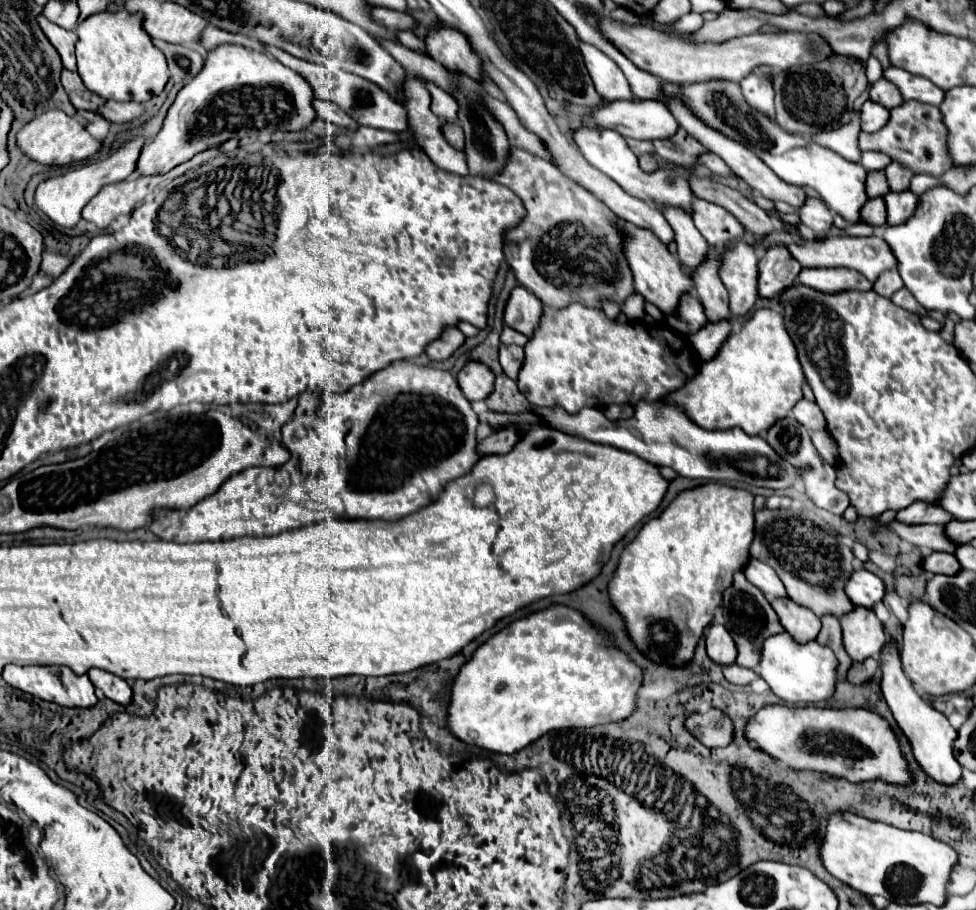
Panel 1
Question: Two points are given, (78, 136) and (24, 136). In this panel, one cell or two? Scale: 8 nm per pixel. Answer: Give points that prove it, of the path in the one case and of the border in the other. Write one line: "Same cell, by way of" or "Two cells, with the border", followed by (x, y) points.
Same cell, by way of (38, 127)

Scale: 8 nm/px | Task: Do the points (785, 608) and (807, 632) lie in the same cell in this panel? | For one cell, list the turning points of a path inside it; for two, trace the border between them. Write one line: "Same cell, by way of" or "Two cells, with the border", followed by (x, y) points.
Same cell, by way of (792, 625)

